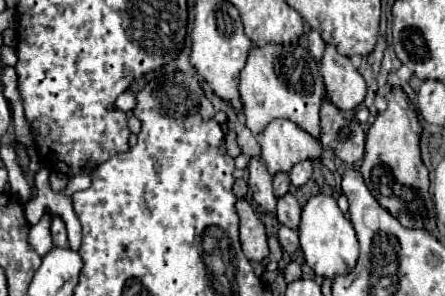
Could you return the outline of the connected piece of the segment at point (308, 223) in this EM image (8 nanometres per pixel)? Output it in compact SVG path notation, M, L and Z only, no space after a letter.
M312 194L304 208L302 208L302 220L300 220L300 246L306 258L306 264L316 272L316 276L322 278L334 278L338 274L346 274L356 266L358 260L358 240L354 234L354 228L350 220L340 212L336 206L336 200L328 194Z

